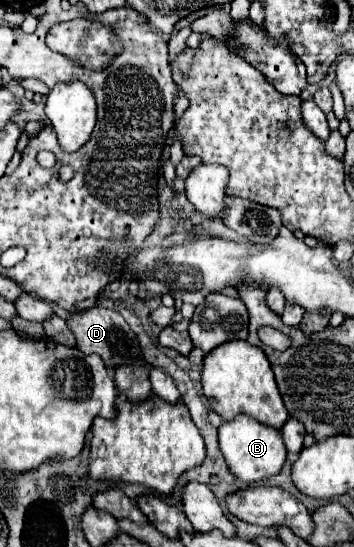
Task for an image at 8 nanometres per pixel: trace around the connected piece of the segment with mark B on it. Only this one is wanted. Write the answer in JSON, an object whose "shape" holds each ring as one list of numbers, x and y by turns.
{"shape":[[238,414,234,420,222,422,222,426,218,428,218,440,220,440,220,450,226,458,228,468,232,470,232,474,236,478,244,480,246,484,260,482,260,480,266,480,266,478,278,474,286,460,286,448,284,448,280,430,260,424,258,420,254,420,246,414]]}

